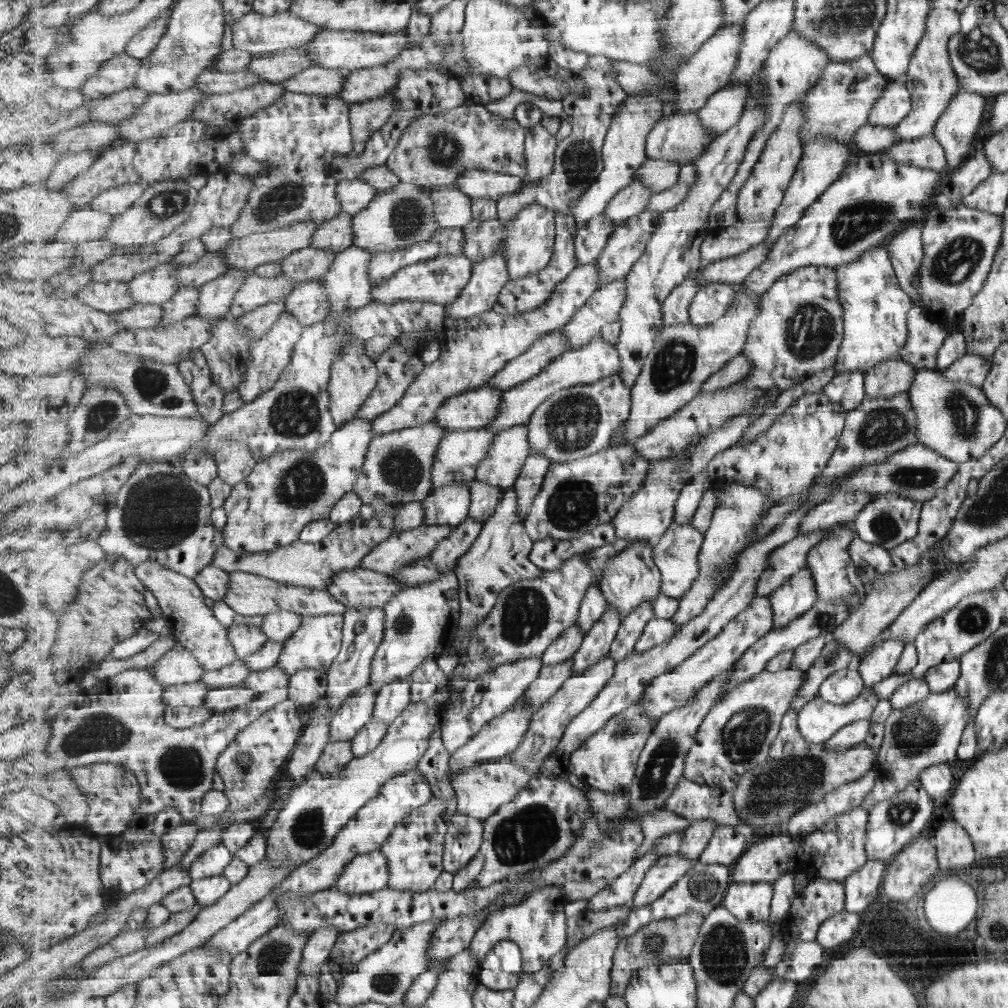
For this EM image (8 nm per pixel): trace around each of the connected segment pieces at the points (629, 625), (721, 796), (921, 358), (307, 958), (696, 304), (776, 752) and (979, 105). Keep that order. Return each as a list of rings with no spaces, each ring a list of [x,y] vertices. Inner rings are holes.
[[[646,600],[629,616],[624,617],[610,651],[613,661],[617,661],[617,664],[619,664],[629,655],[635,653],[635,645],[641,638],[647,623],[655,617],[653,600]]]
[[[687,777],[679,782],[676,792],[664,804],[664,808],[677,811],[677,814],[690,821],[713,819],[718,826],[734,827],[744,824],[737,812],[731,791],[714,784],[703,785]]]
[[[912,305],[905,313],[905,326],[908,330],[908,339],[898,350],[899,359],[914,369],[937,370],[936,352],[946,337],[942,324],[925,314],[921,307]]]
[[[323,927],[313,933],[304,950],[304,957],[300,966],[303,976],[319,973],[319,967],[326,962],[339,939],[341,930],[337,927]]]
[[[727,283],[705,284],[689,307],[689,323],[695,326],[711,325],[728,314],[736,299],[736,286]]]
[[[790,711],[783,718],[780,733],[773,741],[770,756],[775,760],[785,760],[793,756],[805,756],[811,743],[801,734],[797,724],[797,712]]]
[[[958,88],[958,93],[954,94],[950,104],[938,118],[936,126],[931,132],[944,150],[944,157],[946,160],[946,171],[951,172],[959,169],[959,164],[967,158],[967,154],[975,148],[975,144],[979,142],[979,128],[983,126],[983,112],[985,112],[984,96],[965,91],[963,88]],[[979,110],[981,110],[981,126],[979,126]]]

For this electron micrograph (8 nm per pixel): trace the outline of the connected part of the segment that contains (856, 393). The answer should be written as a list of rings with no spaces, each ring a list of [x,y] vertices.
[[[843,371],[835,374],[823,388],[833,403],[840,404],[845,410],[855,410],[866,398],[866,371]]]

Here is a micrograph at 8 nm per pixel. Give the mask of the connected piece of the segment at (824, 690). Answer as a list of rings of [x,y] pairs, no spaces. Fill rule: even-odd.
[[[853,666],[840,670],[827,678],[816,697],[833,704],[847,704],[862,695],[866,689],[864,679],[857,667]]]

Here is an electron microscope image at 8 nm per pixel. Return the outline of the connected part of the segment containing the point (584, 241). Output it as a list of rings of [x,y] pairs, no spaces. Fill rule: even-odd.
[[[605,213],[597,218],[591,218],[587,224],[579,228],[576,237],[576,250],[578,264],[595,263],[607,247],[611,235],[617,230],[613,222]]]

